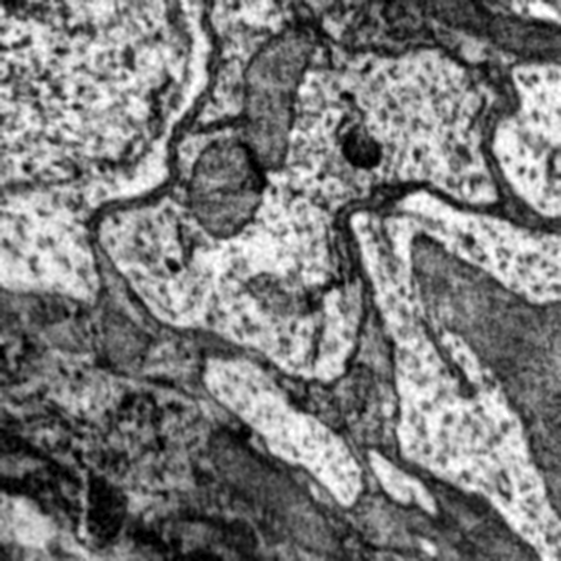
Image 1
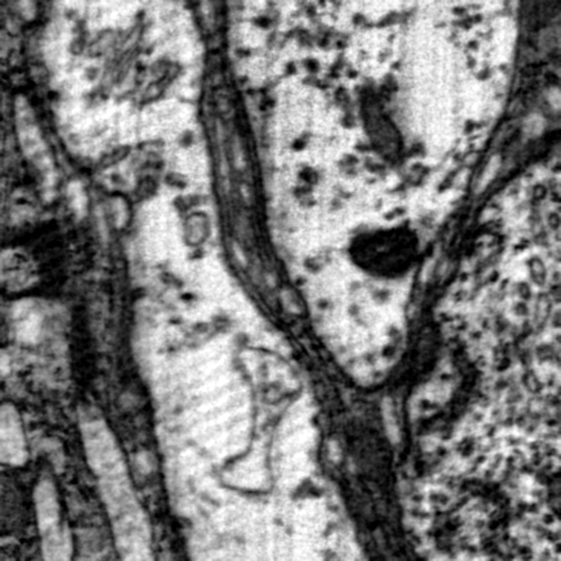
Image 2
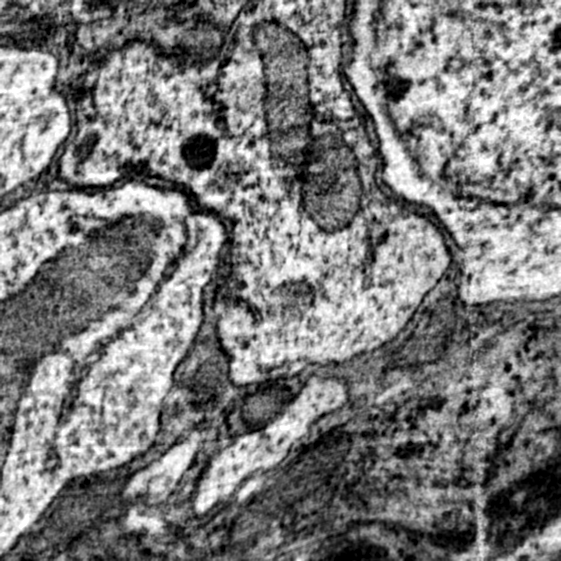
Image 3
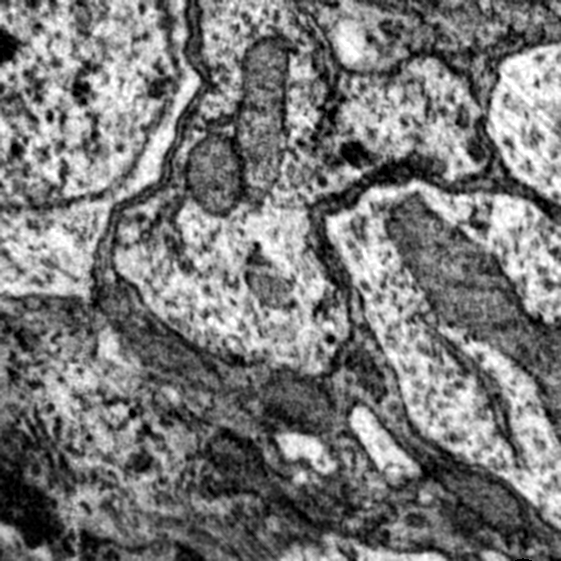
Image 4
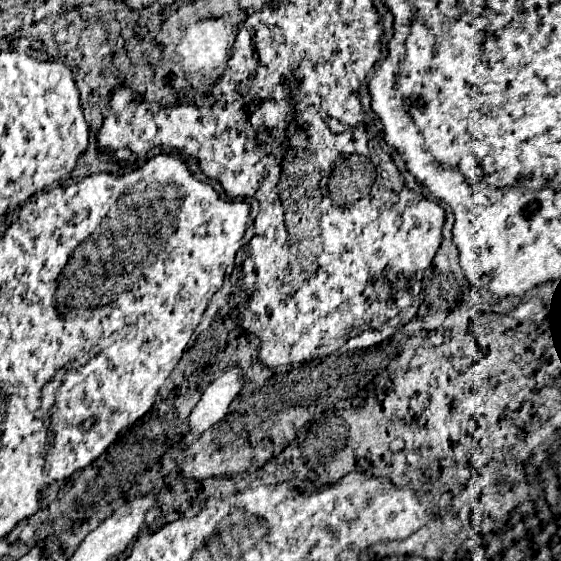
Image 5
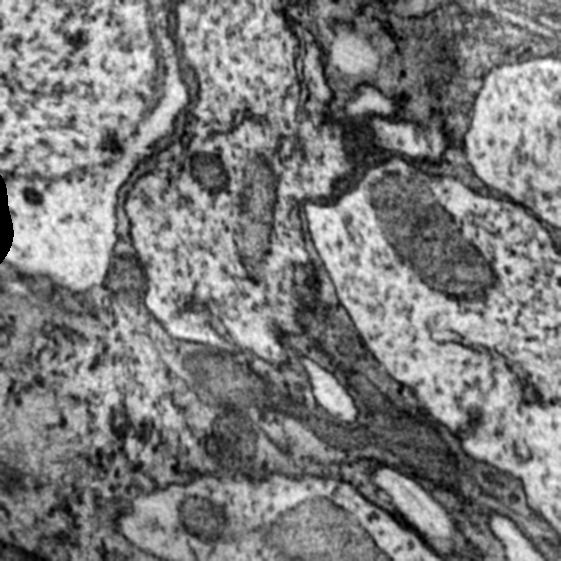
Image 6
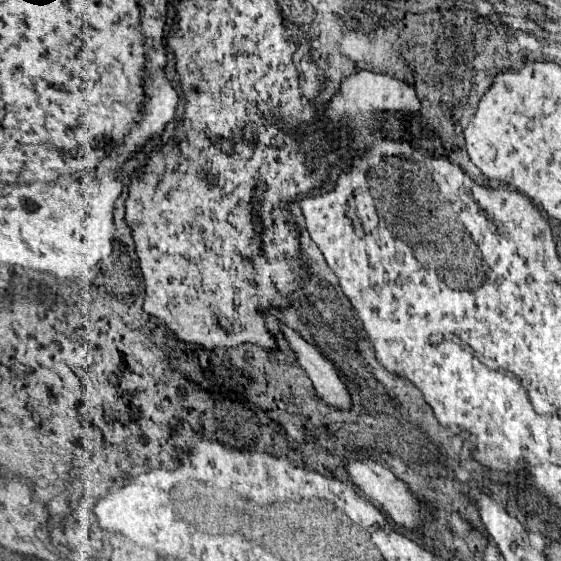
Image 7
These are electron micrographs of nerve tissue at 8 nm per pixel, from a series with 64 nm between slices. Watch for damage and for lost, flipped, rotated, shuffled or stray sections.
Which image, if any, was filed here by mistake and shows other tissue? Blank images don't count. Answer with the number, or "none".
2

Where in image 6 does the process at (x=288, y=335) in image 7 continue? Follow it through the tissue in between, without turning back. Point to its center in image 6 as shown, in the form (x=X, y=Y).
(x=332, y=396)

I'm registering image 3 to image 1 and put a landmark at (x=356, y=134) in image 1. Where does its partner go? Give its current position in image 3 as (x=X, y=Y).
(x=205, y=130)

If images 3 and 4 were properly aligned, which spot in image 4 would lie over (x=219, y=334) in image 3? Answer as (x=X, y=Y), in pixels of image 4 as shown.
(x=355, y=331)

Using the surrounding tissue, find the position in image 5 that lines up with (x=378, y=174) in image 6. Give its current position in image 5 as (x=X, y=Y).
(x=180, y=164)

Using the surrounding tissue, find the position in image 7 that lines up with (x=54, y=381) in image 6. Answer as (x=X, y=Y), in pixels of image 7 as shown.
(x=35, y=372)

